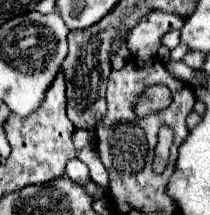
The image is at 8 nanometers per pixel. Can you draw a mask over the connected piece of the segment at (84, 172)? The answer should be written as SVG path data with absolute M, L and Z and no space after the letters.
M68 159L68 165L66 165L66 175L68 175L70 179L80 181L80 183L90 181L90 177L88 177L88 167L86 167L82 161L78 161L78 159Z

